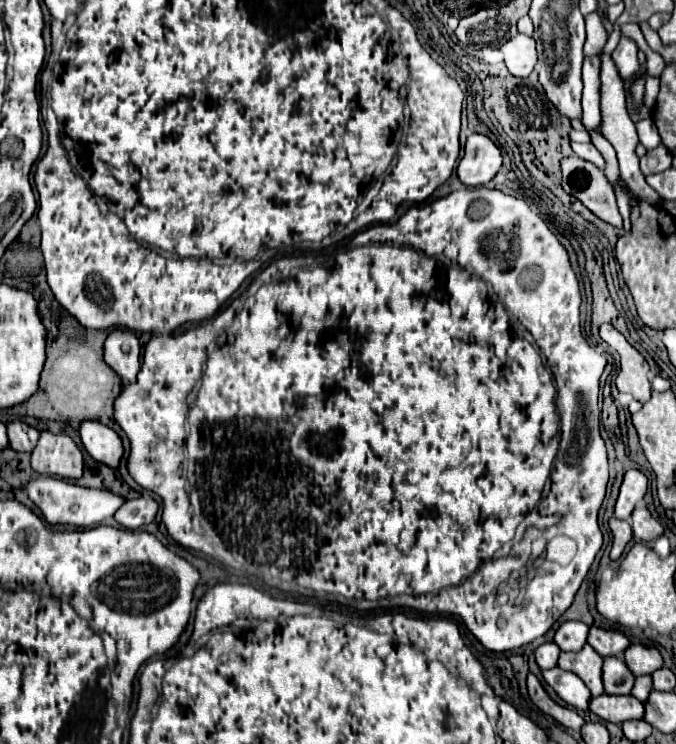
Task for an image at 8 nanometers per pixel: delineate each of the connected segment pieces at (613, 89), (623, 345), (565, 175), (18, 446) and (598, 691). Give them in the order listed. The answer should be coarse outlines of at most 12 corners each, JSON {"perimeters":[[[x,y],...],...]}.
{"perimeters":[[[600,54],[602,136],[614,146],[620,176],[638,198],[660,206],[638,168],[636,126],[622,78]],[[612,324],[600,338],[620,354],[618,390],[648,402],[644,356]],[[578,156],[560,162],[562,188],[622,228],[614,186]],[[24,422],[8,424],[10,448],[36,448],[40,432]],[[584,646],[562,652],[558,666],[580,676],[602,696],[602,658]]]}

